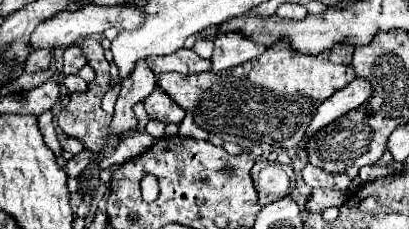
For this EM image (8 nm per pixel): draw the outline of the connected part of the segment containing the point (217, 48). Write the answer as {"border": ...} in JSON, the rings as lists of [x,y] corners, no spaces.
{"border":[[[218,36],[214,40],[214,54],[212,54],[212,70],[220,72],[232,66],[240,66],[250,62],[264,52],[262,44],[254,44],[254,40],[246,40],[246,36]]]}

